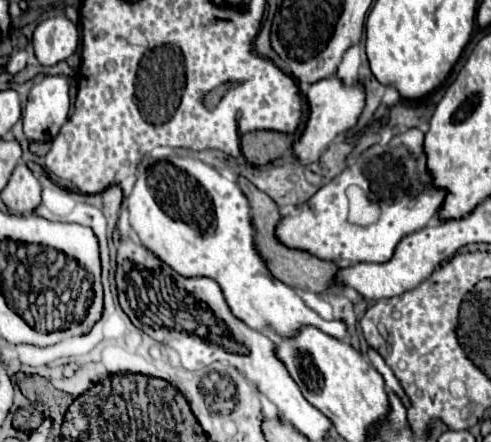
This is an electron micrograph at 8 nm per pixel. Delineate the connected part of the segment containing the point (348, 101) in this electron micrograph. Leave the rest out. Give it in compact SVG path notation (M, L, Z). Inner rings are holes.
M332 76L332 78L312 84L310 90L306 92L306 100L308 100L308 110L310 110L306 128L304 128L302 136L292 144L294 158L304 166L316 162L338 134L344 134L346 130L350 130L356 124L356 120L364 108L364 88L360 84L344 86L336 76Z

